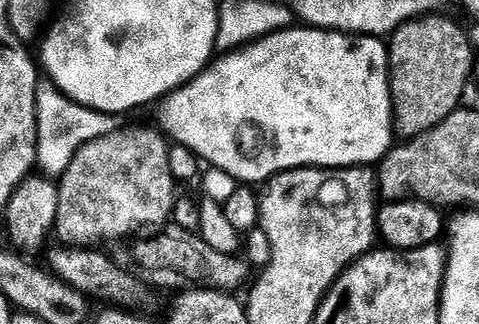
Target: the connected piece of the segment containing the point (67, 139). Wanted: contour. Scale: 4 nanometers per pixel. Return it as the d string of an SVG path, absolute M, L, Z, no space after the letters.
M44 81L36 88L36 116L38 117L38 145L36 146L36 167L45 176L59 177L70 165L72 158L90 141L107 132L117 130L118 123L111 115L92 111L75 103L69 95L63 95L51 82Z

